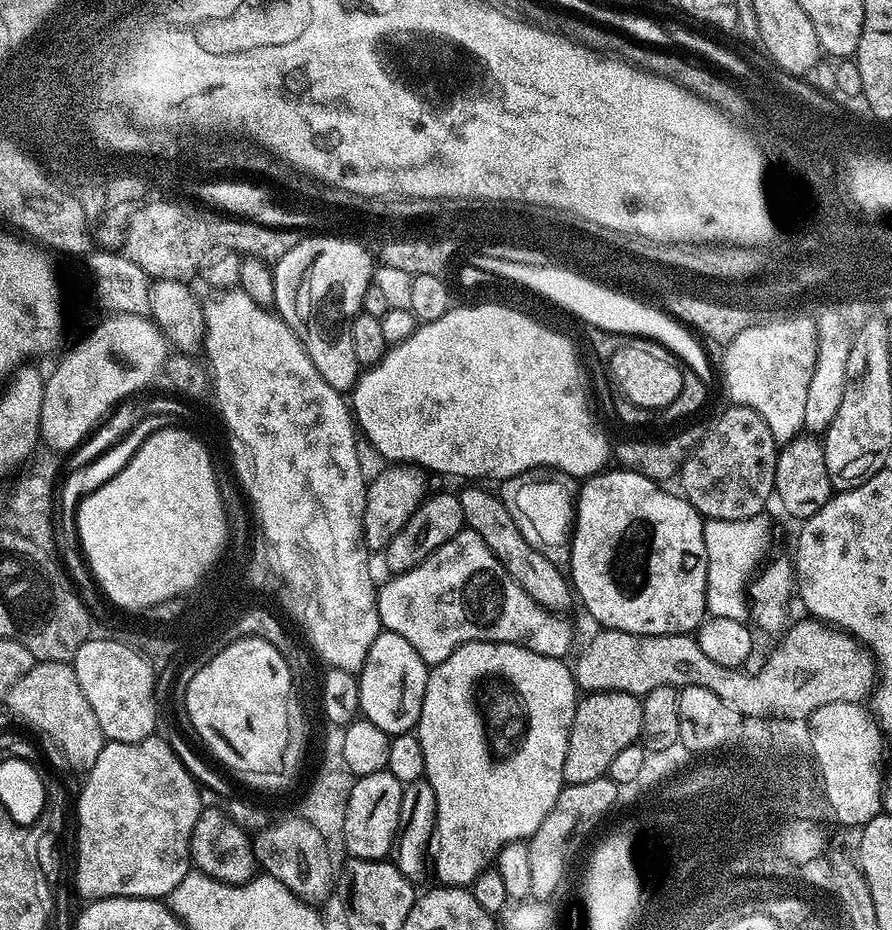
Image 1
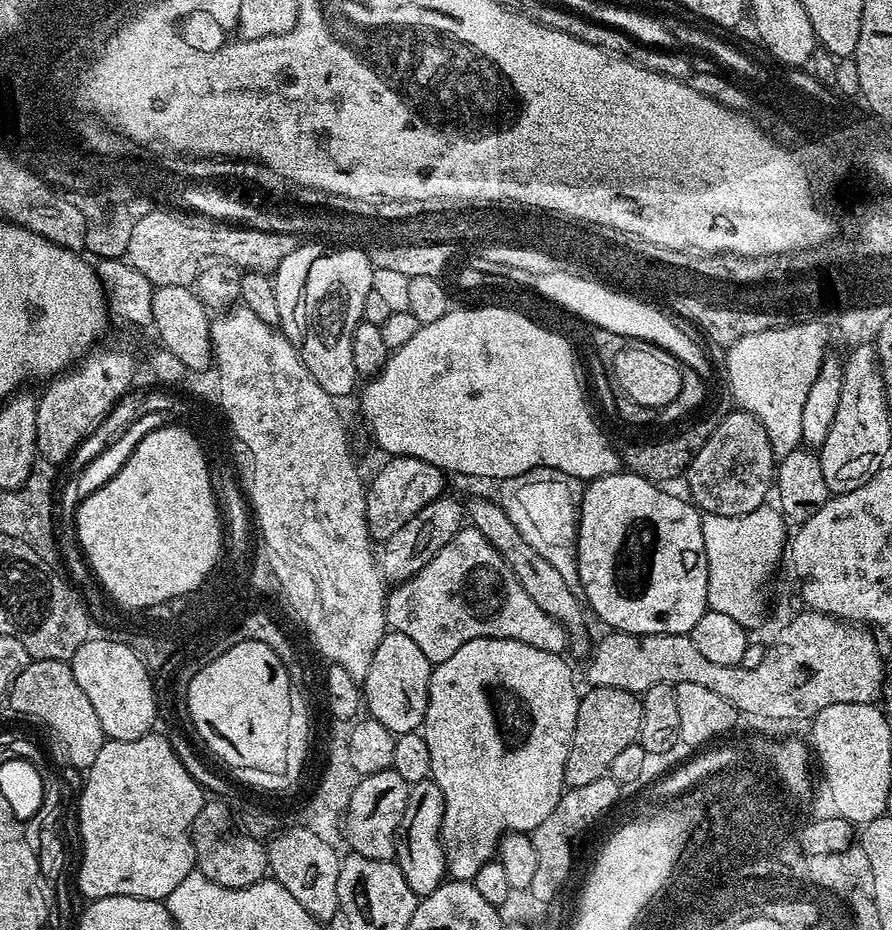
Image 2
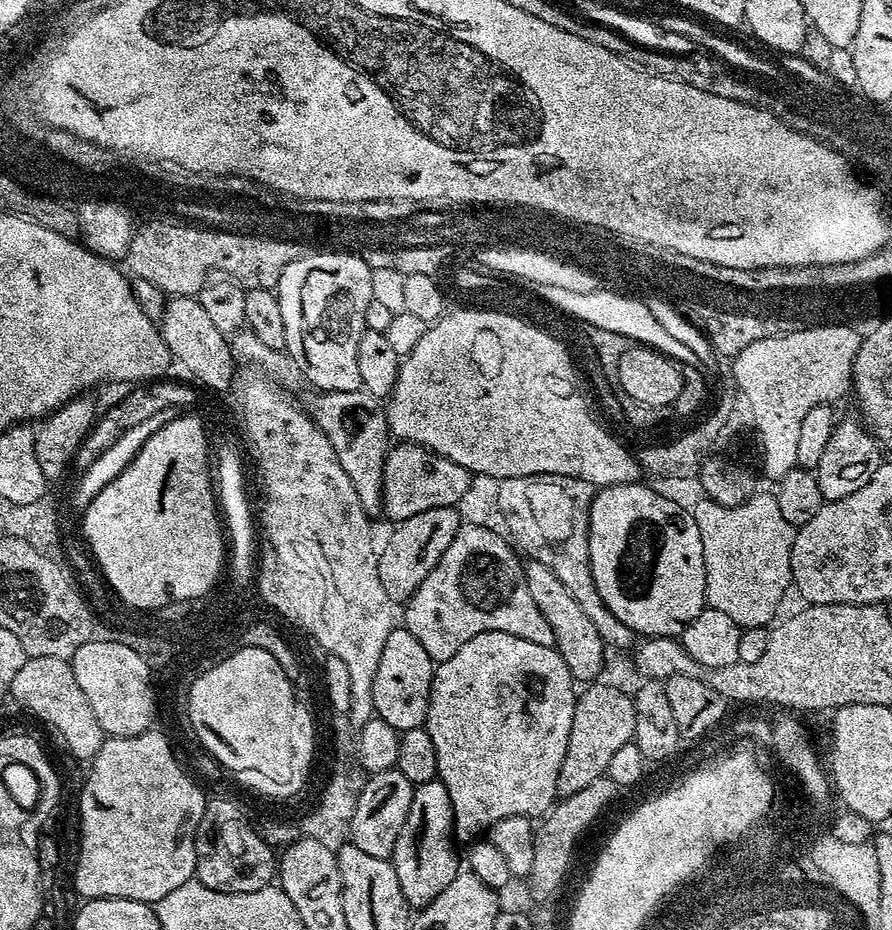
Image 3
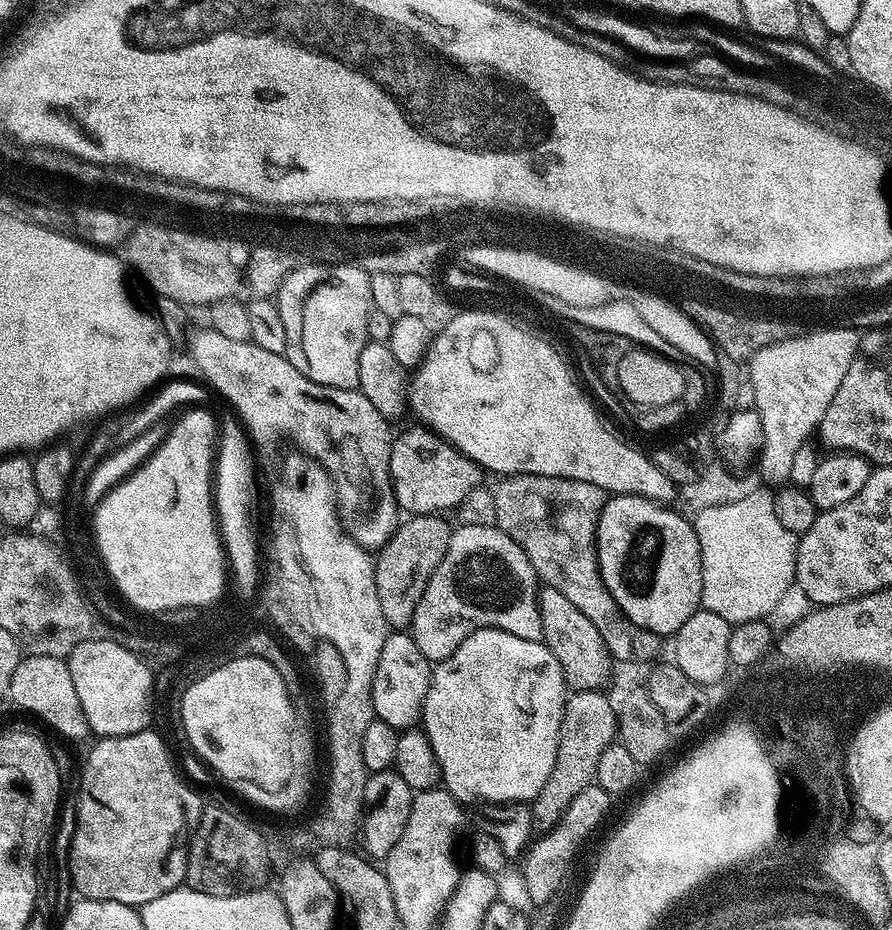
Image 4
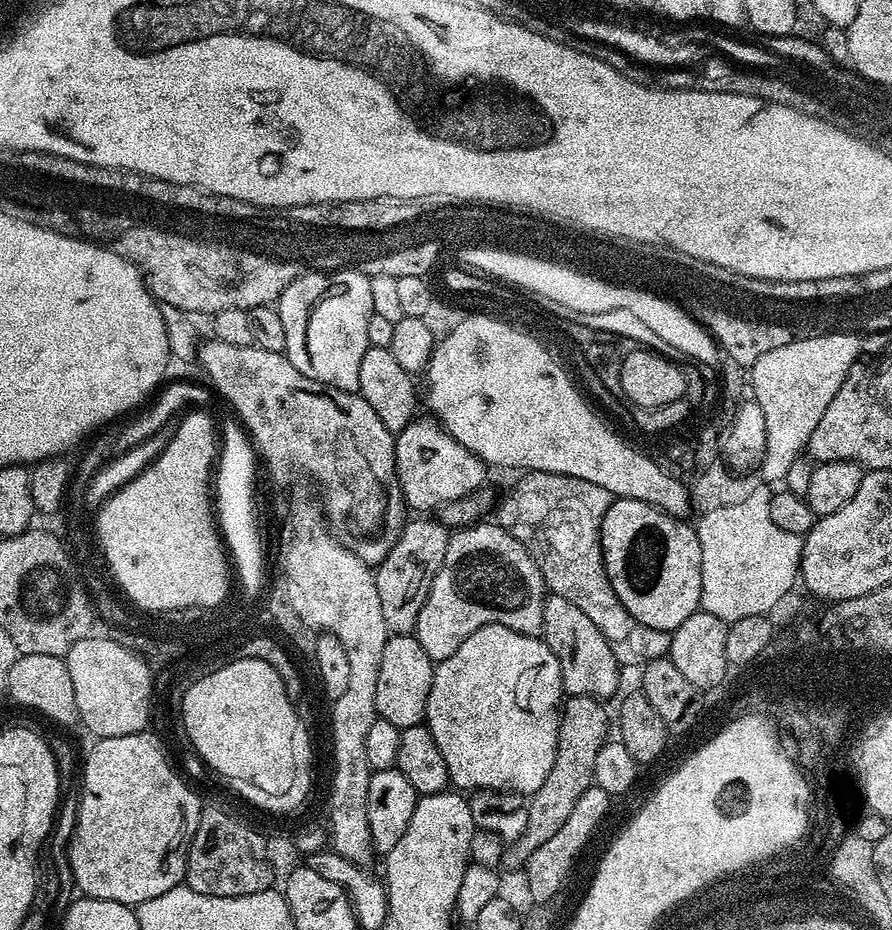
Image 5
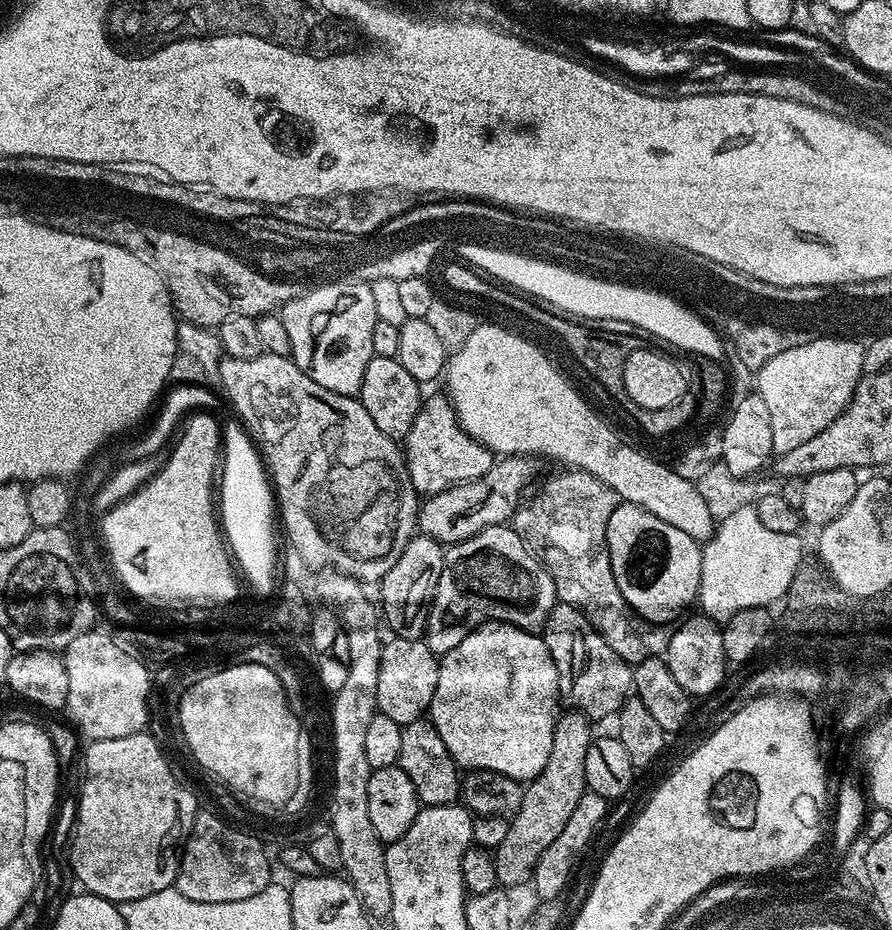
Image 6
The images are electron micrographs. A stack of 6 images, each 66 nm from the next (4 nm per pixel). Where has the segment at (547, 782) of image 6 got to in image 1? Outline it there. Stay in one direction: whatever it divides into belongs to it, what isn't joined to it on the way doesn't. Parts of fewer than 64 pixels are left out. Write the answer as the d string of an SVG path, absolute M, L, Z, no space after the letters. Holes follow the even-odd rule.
M595 692L583 697L577 703L572 734L566 752L566 766L564 767L564 779L567 783L594 782L599 776L608 776L608 767L626 750L626 746L637 743L643 734L643 699L639 696L631 696L628 692Z

